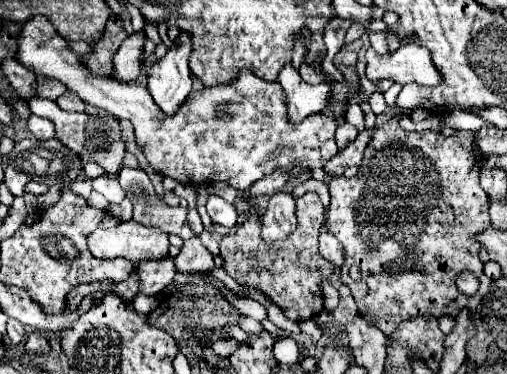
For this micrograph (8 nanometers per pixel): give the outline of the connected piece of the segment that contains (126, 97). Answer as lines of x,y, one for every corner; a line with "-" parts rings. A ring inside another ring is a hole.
32,17
24,23
18,37
18,61
34,73
62,81
84,103
104,109
116,119
128,119
134,125
136,143
146,155
148,165
184,185
224,181
244,191
276,167
292,169
296,177
308,169
324,167
338,153
334,141
336,121
332,117
312,115
292,125
286,117
280,83
266,83
248,69
240,71
234,83
194,91
188,97
188,105
176,117
164,117
146,87
118,81
112,75
88,73
82,57
72,51
46,17

